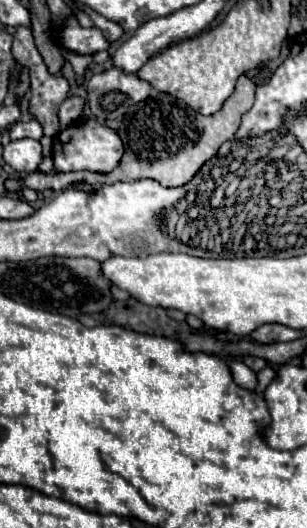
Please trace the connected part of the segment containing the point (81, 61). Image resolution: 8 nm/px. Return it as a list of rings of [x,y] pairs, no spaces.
[[[61,50],[63,52],[63,56],[67,58],[67,62],[73,66],[73,70],[77,72],[77,78],[79,78],[79,82],[83,80],[83,72],[85,72],[85,68],[87,68],[87,64],[93,60],[91,56],[79,56],[79,54],[73,54],[73,52],[67,52],[67,50]]]

